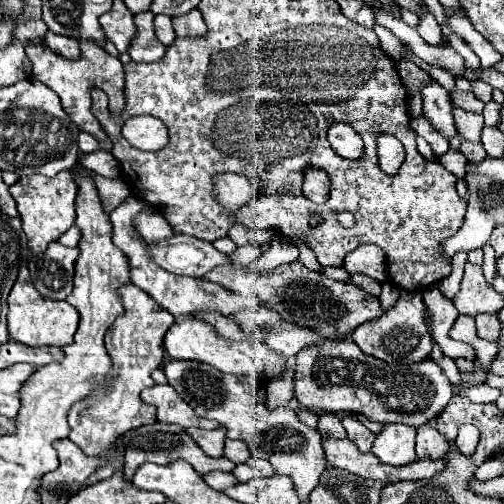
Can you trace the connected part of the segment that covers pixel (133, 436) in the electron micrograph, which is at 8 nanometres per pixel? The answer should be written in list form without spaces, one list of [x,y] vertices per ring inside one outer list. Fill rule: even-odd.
[[[151,423],[151,425],[141,425],[141,429],[133,429],[133,431],[127,431],[125,435],[121,435],[117,441],[115,441],[115,447],[113,451],[117,449],[123,449],[123,461],[125,461],[125,467],[123,467],[123,473],[125,473],[125,481],[131,481],[135,471],[145,463],[145,461],[151,461],[151,463],[159,463],[159,465],[167,465],[171,461],[177,461],[177,459],[185,459],[189,465],[193,465],[193,469],[199,473],[199,475],[205,475],[205,473],[211,473],[211,471],[233,471],[235,463],[229,461],[227,457],[219,457],[219,459],[213,459],[209,455],[205,455],[199,445],[193,441],[193,437],[189,437],[189,433],[179,427],[179,425],[167,425],[167,423]]]

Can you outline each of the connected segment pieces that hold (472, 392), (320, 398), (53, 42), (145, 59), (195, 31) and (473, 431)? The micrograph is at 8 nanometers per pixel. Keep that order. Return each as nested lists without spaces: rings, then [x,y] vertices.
[[[481,383],[481,385],[469,387],[469,389],[461,389],[459,395],[471,399],[473,403],[490,403],[495,402],[499,398],[501,391]]]
[[[327,339],[301,349],[297,353],[293,383],[295,399],[305,409],[359,413],[369,421],[405,423],[411,427],[419,427],[427,419],[437,417],[453,397],[449,379],[431,359],[413,365],[389,365],[365,355],[351,339]]]
[[[47,33],[47,47],[59,51],[63,57],[77,59],[79,57],[79,43],[73,41],[71,37],[61,37],[55,33]]]
[[[151,11],[135,15],[135,25],[139,33],[133,39],[133,45],[129,49],[129,55],[135,63],[155,63],[155,61],[161,61],[165,55],[165,45],[157,41],[155,29],[153,29],[153,17],[155,15]]]
[[[191,9],[187,15],[173,17],[173,29],[177,37],[205,37],[207,25],[199,9]]]
[[[464,424],[459,427],[455,443],[464,455],[472,455],[480,440],[480,431],[472,424]]]

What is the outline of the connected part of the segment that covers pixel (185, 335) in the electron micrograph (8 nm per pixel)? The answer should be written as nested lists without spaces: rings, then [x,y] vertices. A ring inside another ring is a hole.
[[[193,315],[183,317],[169,327],[169,331],[165,333],[165,339],[163,339],[163,349],[173,359],[195,359],[201,363],[209,363],[209,365],[221,369],[223,373],[233,373],[233,375],[265,375],[267,379],[271,379],[271,377],[279,375],[279,367],[285,365],[283,355],[271,351],[263,343],[223,339],[213,329],[213,325],[209,325],[207,321],[193,317]]]

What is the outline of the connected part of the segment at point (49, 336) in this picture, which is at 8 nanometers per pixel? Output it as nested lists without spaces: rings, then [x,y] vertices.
[[[23,265],[19,269],[19,277],[7,297],[9,313],[7,313],[7,329],[9,337],[17,343],[29,345],[29,347],[65,347],[73,341],[73,335],[77,331],[79,315],[67,301],[51,301],[43,299],[33,283],[29,281],[29,269]]]

